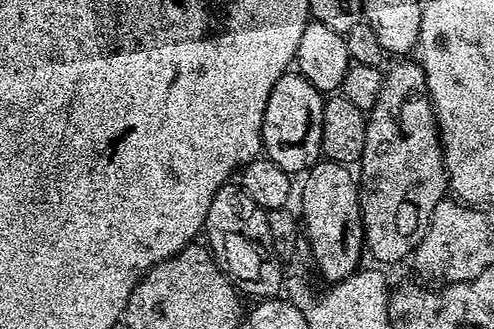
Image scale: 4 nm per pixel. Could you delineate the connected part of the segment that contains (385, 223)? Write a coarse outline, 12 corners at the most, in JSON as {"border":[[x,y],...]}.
{"border":[[418,62],[382,76],[357,171],[363,242],[399,263],[449,191]]}

